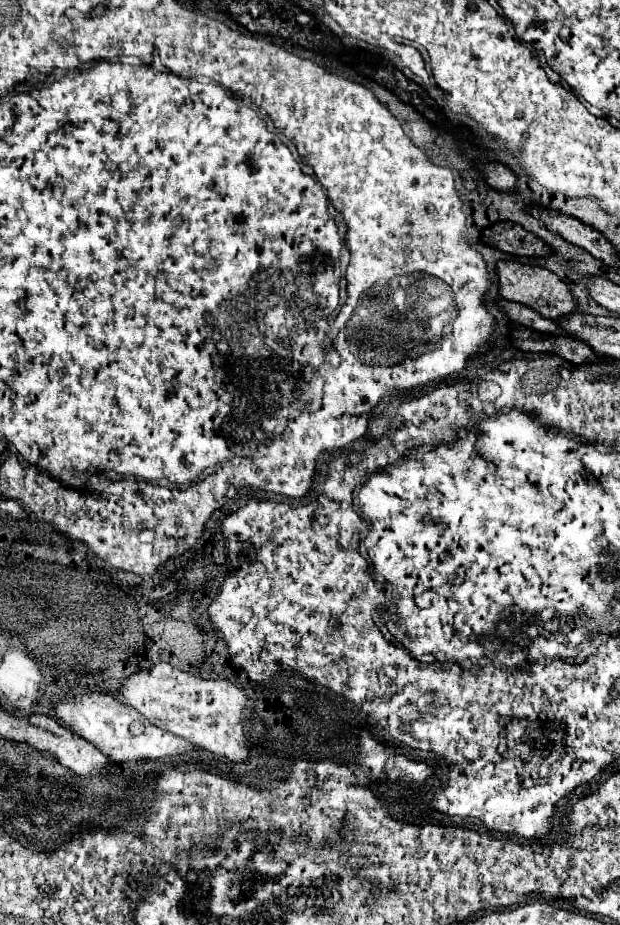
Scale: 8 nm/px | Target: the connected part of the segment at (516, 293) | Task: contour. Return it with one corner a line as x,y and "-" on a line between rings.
500,260
496,264
496,272
498,272
498,292
502,298
530,306
544,318
552,320
552,318
558,318
560,314
570,314
576,308
576,302
574,302
568,286
554,272
550,272
546,268
512,262
512,260

